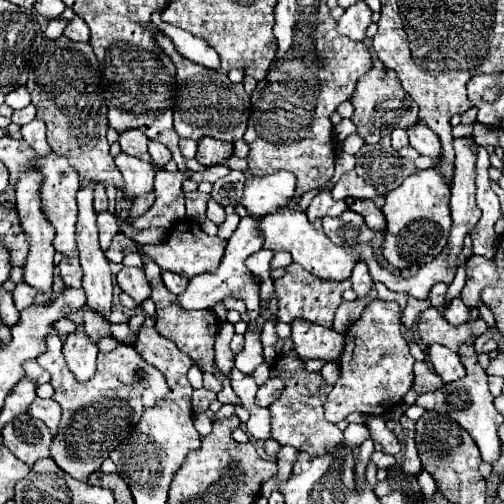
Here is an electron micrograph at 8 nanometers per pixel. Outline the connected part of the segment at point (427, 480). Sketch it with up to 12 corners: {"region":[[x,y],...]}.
{"region":[[421,471],[417,481],[421,495],[427,501],[435,497],[437,485],[427,471]]}

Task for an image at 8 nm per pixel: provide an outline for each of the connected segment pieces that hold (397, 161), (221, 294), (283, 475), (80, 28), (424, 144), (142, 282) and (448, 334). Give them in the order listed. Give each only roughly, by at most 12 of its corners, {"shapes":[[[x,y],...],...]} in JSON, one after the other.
{"shapes":[[[363,145],[355,171],[379,193],[417,171],[393,147]],[[245,215],[215,273],[189,279],[183,309],[209,309],[225,297],[259,315],[259,283],[245,259],[263,247],[259,217]],[[281,445],[277,453],[277,473],[279,483],[291,477],[295,457],[299,451],[289,445]],[[81,17],[69,21],[65,35],[71,41],[87,43],[89,27]],[[427,125],[407,131],[409,143],[433,161],[441,155],[441,141]],[[123,267],[117,285],[137,305],[151,295],[141,267]],[[435,307],[421,313],[417,331],[425,345],[457,351],[487,331],[479,319],[453,327]]]}

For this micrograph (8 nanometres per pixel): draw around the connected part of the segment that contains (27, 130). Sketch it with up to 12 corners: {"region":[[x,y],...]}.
{"region":[[43,121],[27,123],[21,127],[21,135],[45,157],[51,151],[45,141]]}

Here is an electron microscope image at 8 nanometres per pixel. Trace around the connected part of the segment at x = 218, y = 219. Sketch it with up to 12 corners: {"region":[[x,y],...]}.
{"region":[[213,199],[207,203],[207,219],[221,225],[225,211]]}

